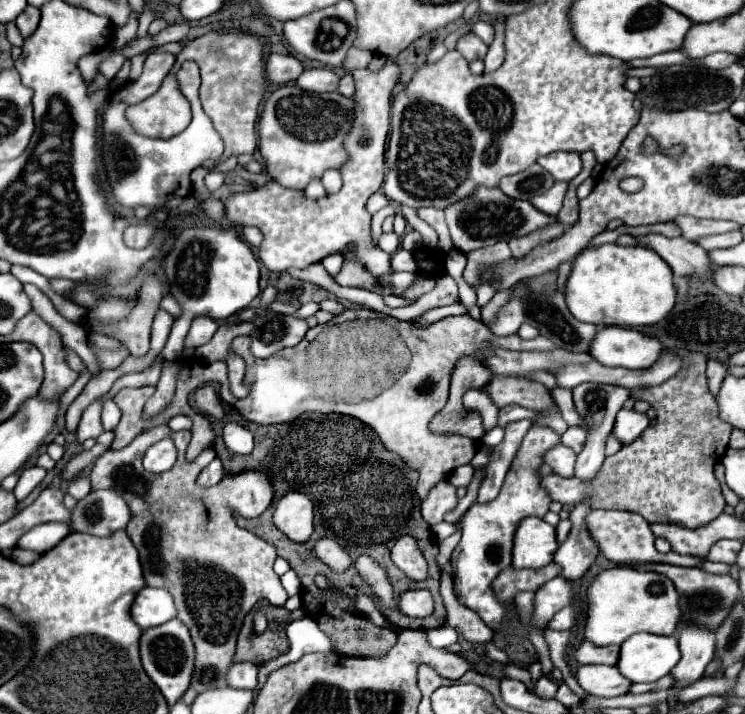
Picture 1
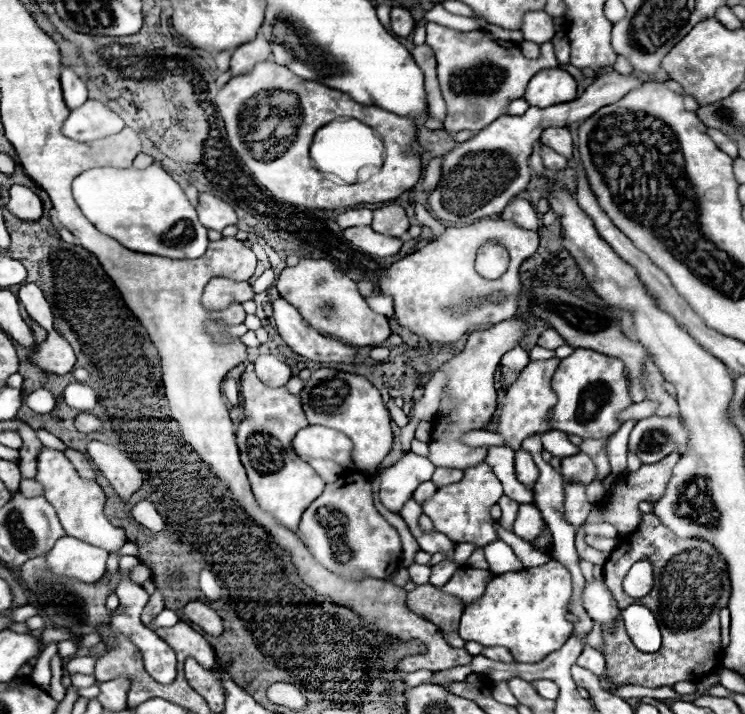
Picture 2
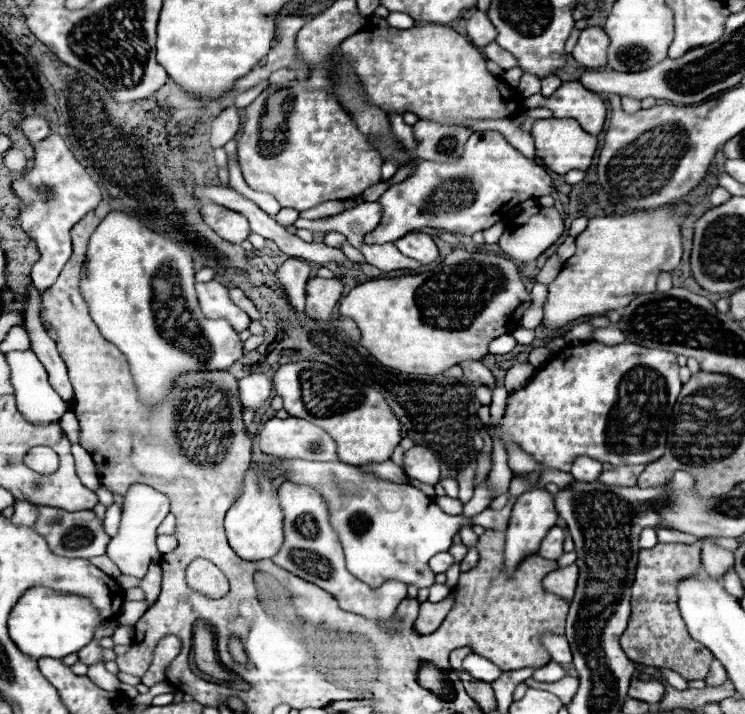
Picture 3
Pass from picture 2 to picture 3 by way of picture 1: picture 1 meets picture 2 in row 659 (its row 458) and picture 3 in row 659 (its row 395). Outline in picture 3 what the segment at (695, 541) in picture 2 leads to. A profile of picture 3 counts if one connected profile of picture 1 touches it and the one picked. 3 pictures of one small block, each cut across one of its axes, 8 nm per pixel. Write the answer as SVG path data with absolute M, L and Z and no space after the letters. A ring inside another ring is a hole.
M656 544L650 550L640 550L630 602L632 616L626 632L620 636L620 646L630 660L646 666L676 670L686 680L706 678L712 652L690 638L676 604L676 584L698 574L700 568L700 548L696 544Z

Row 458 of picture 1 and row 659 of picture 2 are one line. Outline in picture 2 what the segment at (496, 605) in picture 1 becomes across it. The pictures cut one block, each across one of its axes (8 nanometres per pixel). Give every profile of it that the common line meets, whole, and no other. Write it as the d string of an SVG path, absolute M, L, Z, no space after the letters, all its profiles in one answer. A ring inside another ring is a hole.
M556 560L518 570L516 574L498 574L488 582L484 594L486 602L480 600L462 614L460 636L464 640L474 640L482 646L504 646L514 656L514 662L540 662L572 634L572 622L566 620L572 598L572 576Z

